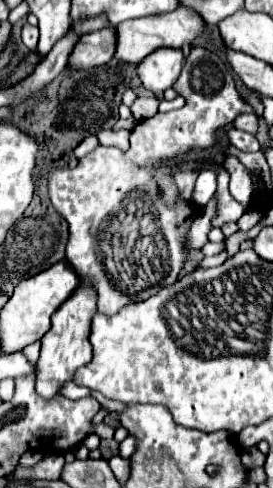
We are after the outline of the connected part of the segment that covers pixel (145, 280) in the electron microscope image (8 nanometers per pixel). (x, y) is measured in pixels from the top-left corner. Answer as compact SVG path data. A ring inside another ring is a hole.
M192 47L174 89L182 97L186 97L186 105L178 111L156 113L154 117L140 121L132 129L130 149L126 153L116 147L98 147L96 151L80 159L78 167L50 173L48 189L52 205L68 221L70 231L66 259L74 267L82 283L96 291L96 311L102 315L116 315L116 311L120 311L128 303L140 303L156 295L156 291L160 291L162 287L170 287L172 283L176 283L178 273L182 271L190 255L188 231L198 215L198 207L194 205L194 185L198 179L198 167L180 169L176 165L176 159L184 157L190 151L212 149L220 143L220 129L230 125L240 113L252 111L252 107L246 105L238 95L232 73L226 67L224 59L204 47ZM154 171L166 173L174 179L178 187L178 197L174 205L168 205L162 199L162 191L158 187L158 181L154 179Z

